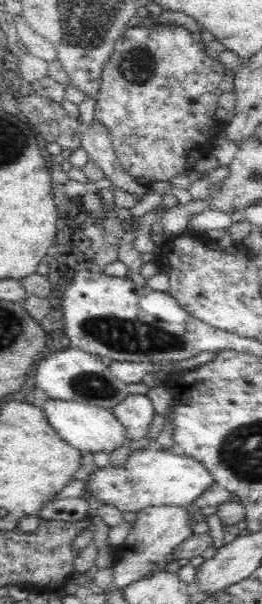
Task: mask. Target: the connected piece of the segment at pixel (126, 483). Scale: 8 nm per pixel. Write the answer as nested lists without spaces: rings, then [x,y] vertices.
[[[158,445],[146,448],[146,450],[131,450],[125,464],[115,468],[107,464],[105,467],[93,472],[94,475],[89,480],[86,480],[88,492],[82,496],[84,498],[96,497],[103,504],[116,506],[120,511],[138,512],[147,506],[172,505],[172,506],[187,506],[191,505],[198,497],[216,484],[216,480],[204,464],[195,458],[182,455],[179,451],[163,451]]]

